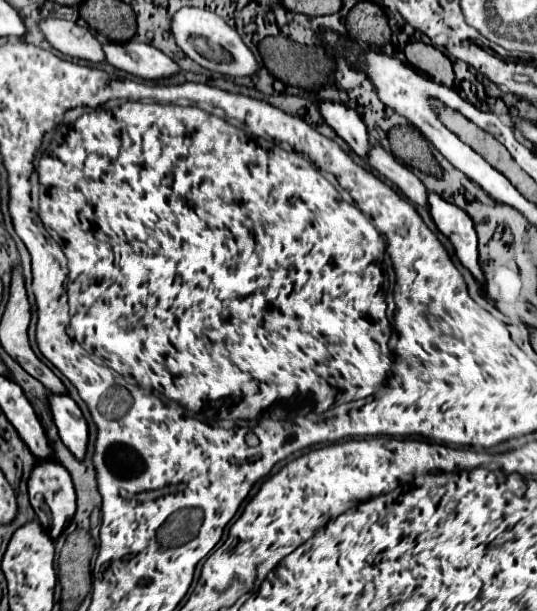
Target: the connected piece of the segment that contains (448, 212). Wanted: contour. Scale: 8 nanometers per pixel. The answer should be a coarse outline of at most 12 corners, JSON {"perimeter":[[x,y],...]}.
{"perimeter":[[429,193],[437,229],[451,239],[461,265],[477,281],[477,231],[469,215]]}

